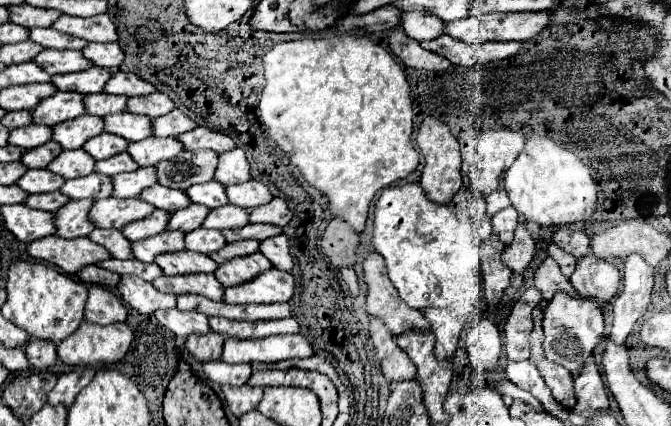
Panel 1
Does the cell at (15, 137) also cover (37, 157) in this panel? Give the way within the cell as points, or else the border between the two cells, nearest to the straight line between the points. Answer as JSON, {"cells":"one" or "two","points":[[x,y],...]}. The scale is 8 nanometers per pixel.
{"cells":"two","points":[[25,151],[31,150],[32,148],[37,148],[38,146],[43,146],[45,143],[51,141]]}

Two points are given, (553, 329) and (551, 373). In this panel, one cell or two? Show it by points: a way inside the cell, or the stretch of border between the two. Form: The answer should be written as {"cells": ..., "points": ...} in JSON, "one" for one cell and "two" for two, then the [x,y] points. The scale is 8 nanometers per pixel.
{"cells":"two","points":[[539,307],[542,309],[543,314],[543,349],[545,355],[549,361],[562,365],[574,376]]}

